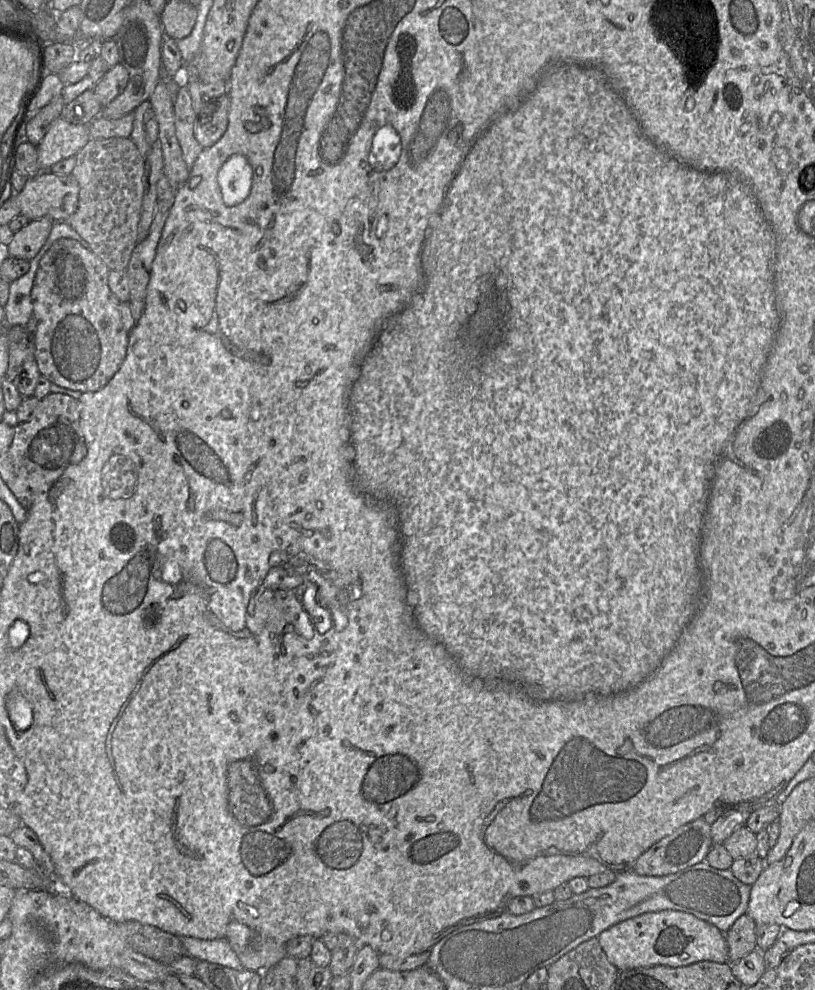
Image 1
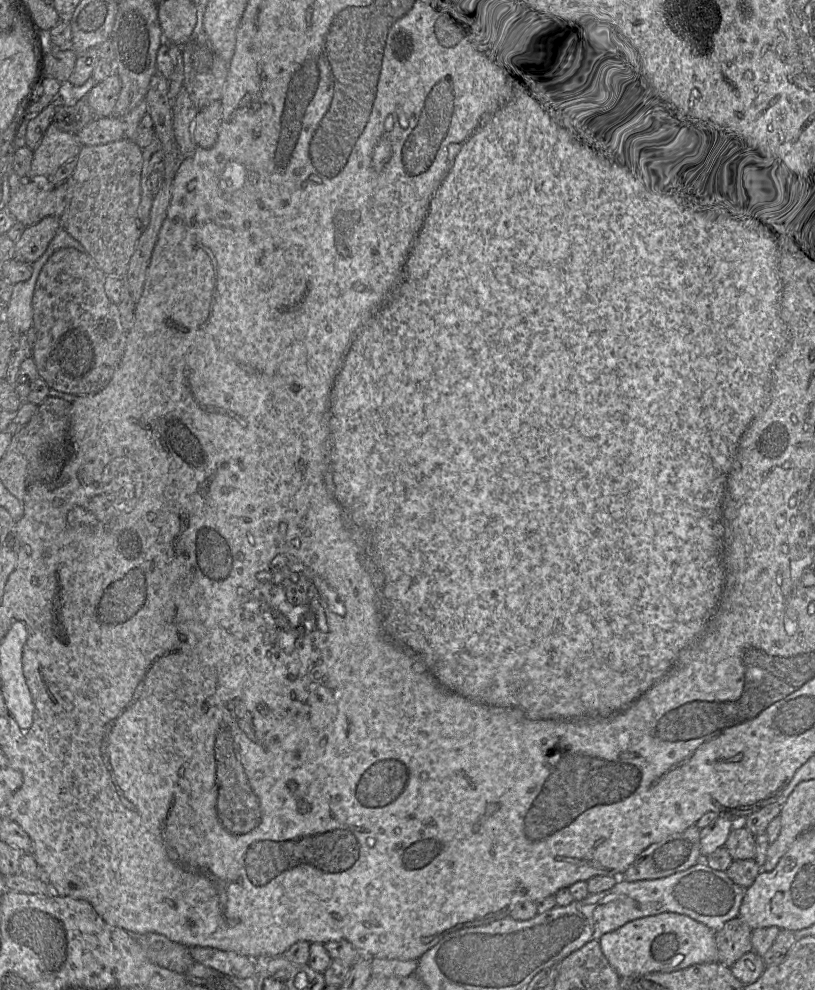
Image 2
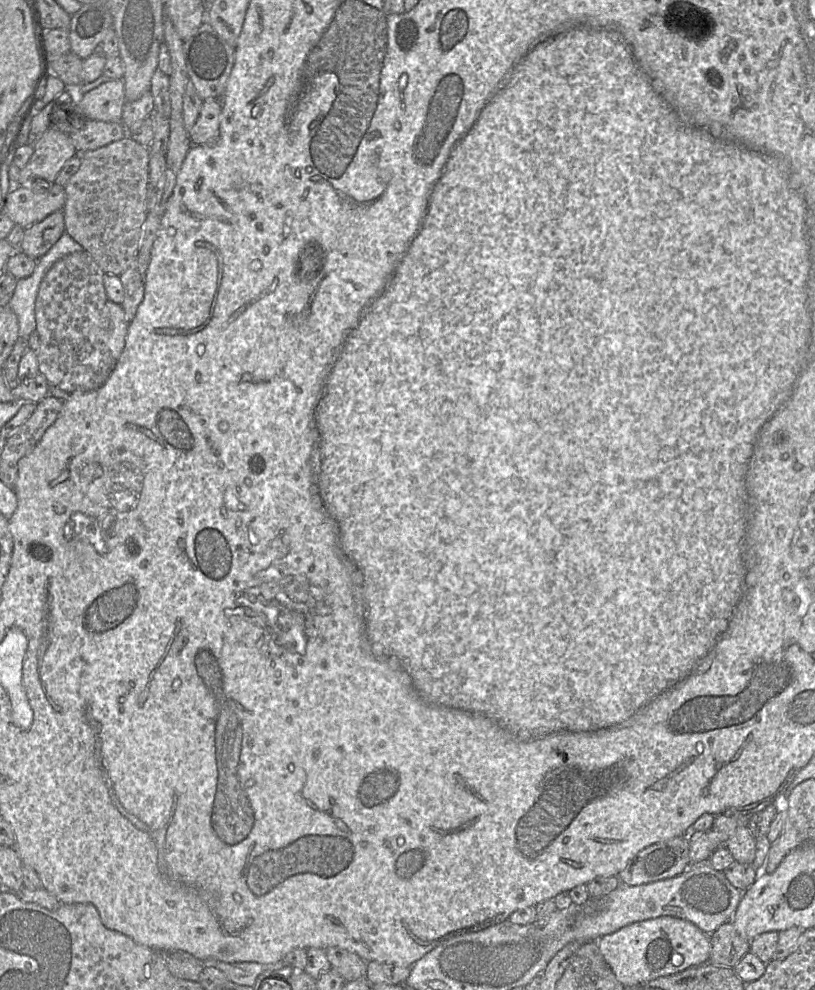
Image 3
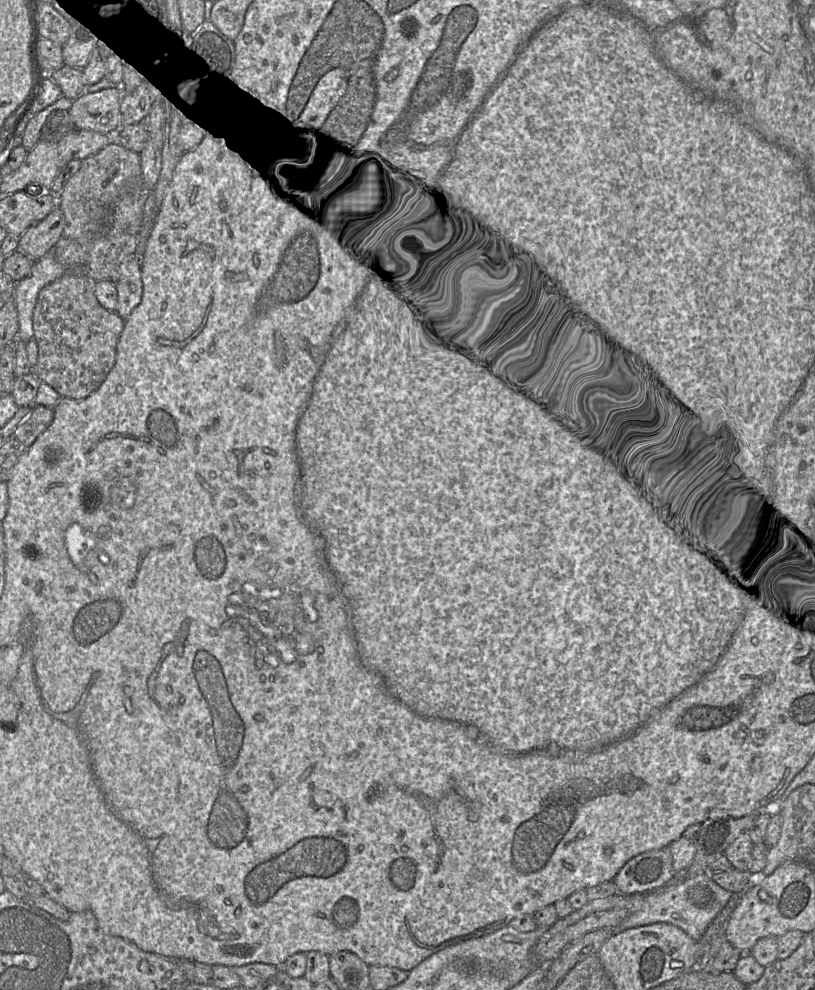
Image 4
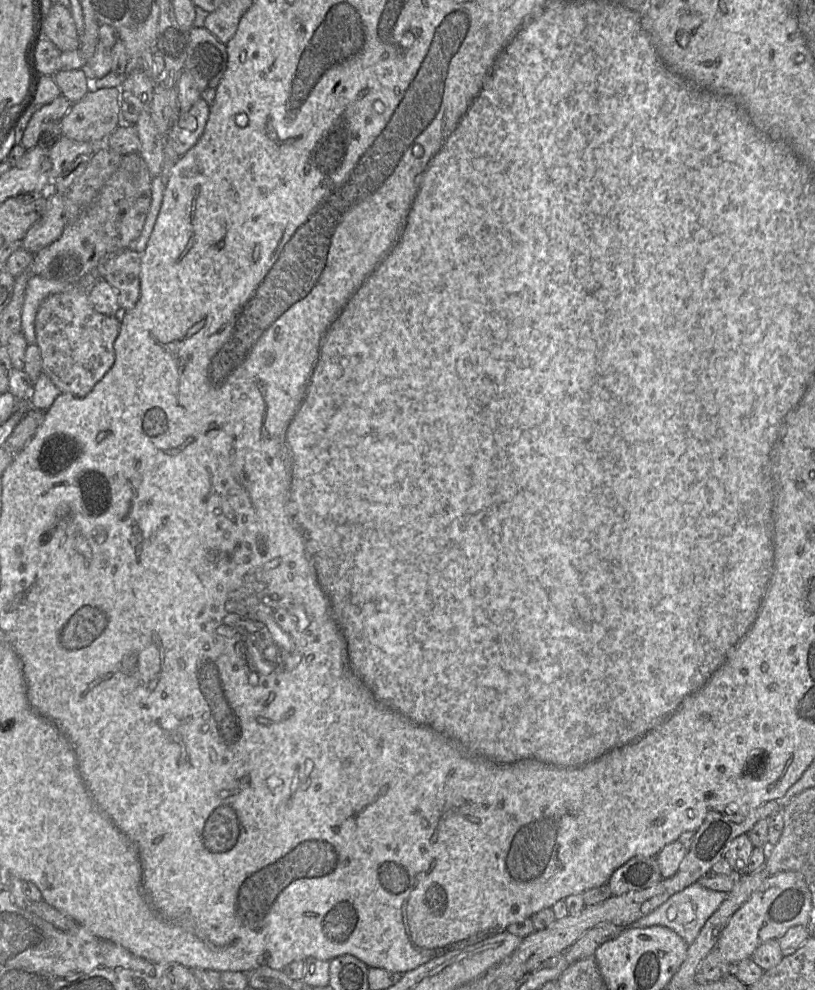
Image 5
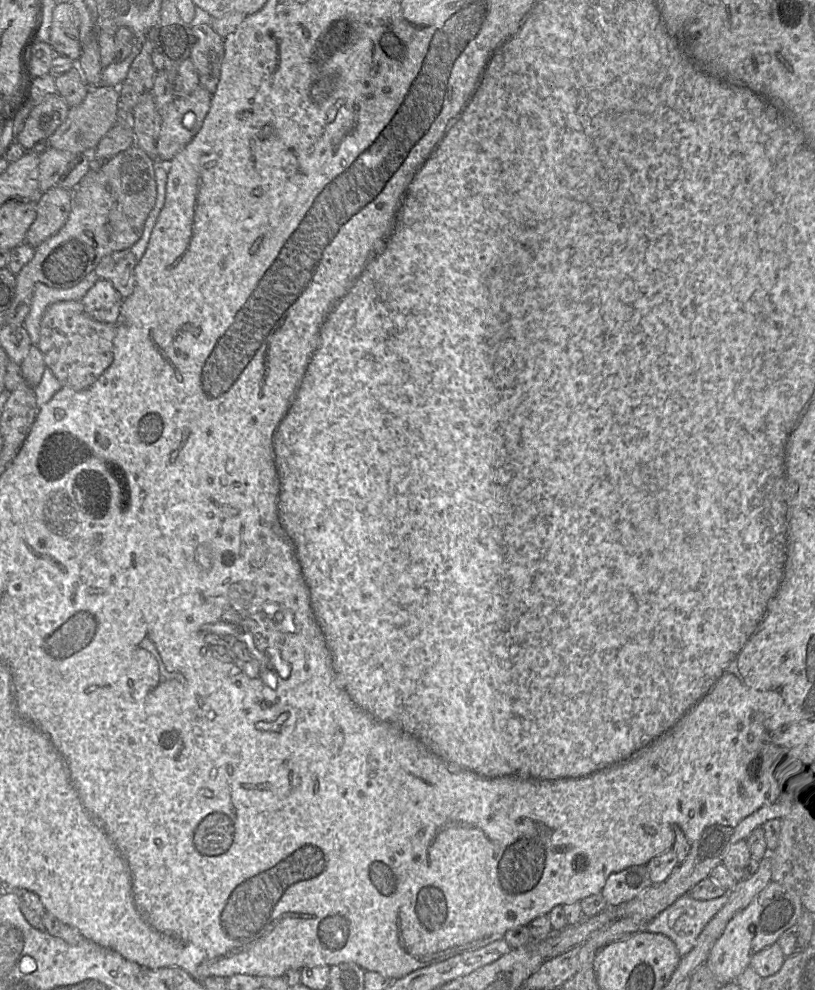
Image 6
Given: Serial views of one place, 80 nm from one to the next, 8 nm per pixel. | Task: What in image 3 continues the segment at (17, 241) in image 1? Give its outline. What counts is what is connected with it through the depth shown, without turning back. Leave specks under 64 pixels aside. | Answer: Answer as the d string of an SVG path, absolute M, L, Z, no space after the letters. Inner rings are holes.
M63 210L51 213L42 221L24 229L23 238L16 250L37 261L65 232Z

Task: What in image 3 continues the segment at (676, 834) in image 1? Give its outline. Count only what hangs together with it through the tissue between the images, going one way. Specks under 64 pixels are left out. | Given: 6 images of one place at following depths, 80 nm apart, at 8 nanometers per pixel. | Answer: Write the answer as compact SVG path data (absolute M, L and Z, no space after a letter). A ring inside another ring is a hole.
M688 834L653 844L628 861L617 875L630 886L675 877L690 866Z

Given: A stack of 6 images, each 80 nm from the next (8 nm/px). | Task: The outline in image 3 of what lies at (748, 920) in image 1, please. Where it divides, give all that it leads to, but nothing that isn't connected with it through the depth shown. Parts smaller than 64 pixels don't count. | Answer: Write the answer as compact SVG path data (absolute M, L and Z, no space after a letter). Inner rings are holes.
M731 921L722 924L714 933L709 934L711 952L709 963L734 968L750 951L750 943L742 938Z

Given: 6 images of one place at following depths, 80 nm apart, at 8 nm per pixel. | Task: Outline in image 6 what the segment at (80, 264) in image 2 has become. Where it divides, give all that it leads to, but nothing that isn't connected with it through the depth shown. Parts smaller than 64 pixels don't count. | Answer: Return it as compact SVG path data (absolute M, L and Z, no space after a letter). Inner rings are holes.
M61 301L46 309L37 346L43 354L45 365L62 387L81 391L91 386L111 365L115 335L116 324L95 320L87 313L81 301Z

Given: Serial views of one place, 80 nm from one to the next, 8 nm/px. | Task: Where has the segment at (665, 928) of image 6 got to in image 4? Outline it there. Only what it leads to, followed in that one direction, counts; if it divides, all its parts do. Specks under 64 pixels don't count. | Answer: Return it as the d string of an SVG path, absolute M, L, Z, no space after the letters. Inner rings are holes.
M710 873L674 880L656 890L640 894L645 895L642 906L613 928L614 933L627 928L666 922L681 928L692 939L699 941L707 927L733 896L733 893L715 883Z

